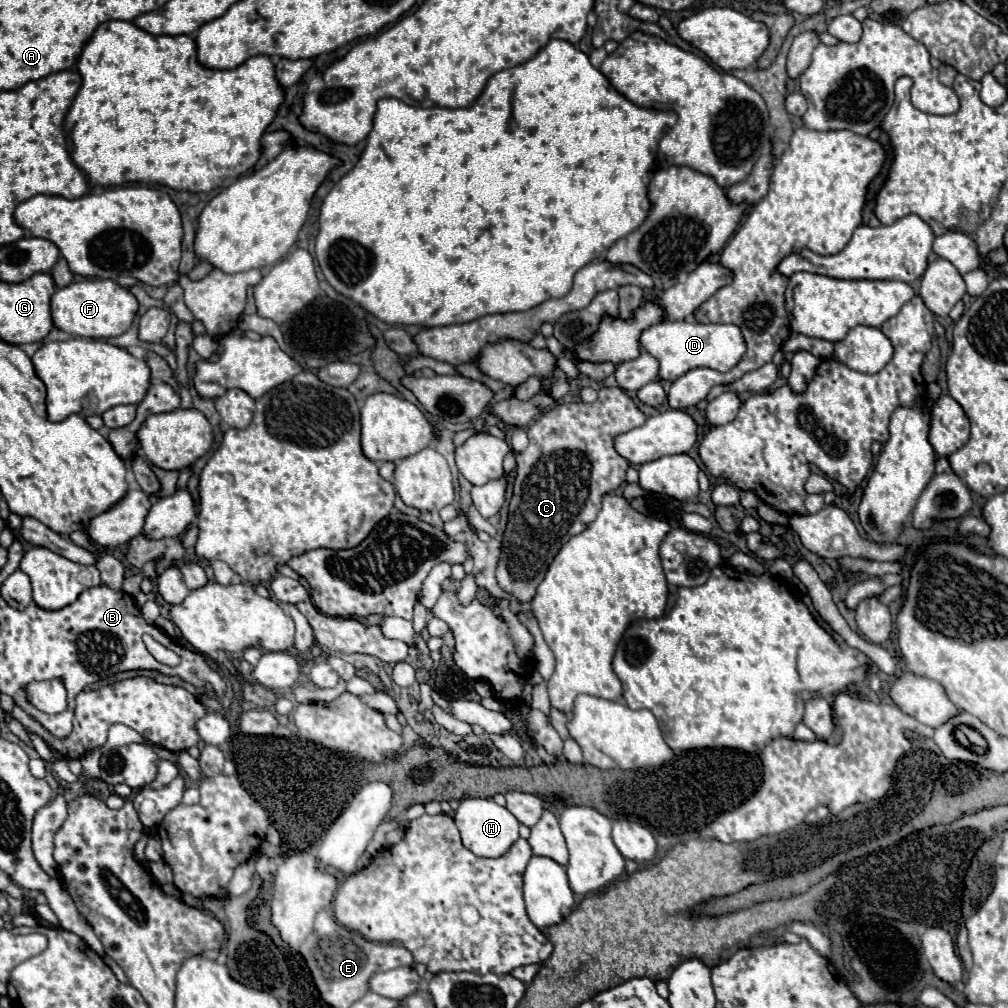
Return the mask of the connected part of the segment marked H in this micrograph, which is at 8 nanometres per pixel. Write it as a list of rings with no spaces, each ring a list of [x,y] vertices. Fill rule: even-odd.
[[[464,798],[454,814],[454,822],[462,834],[462,844],[484,858],[502,856],[518,840],[518,820],[504,808],[498,806],[492,798]]]

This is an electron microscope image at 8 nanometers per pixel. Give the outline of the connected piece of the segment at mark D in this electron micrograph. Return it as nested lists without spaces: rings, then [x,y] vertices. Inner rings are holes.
[[[682,320],[660,322],[646,328],[640,336],[642,348],[660,360],[660,378],[676,380],[688,370],[706,366],[718,372],[732,370],[746,352],[746,340],[734,324],[690,324]]]

